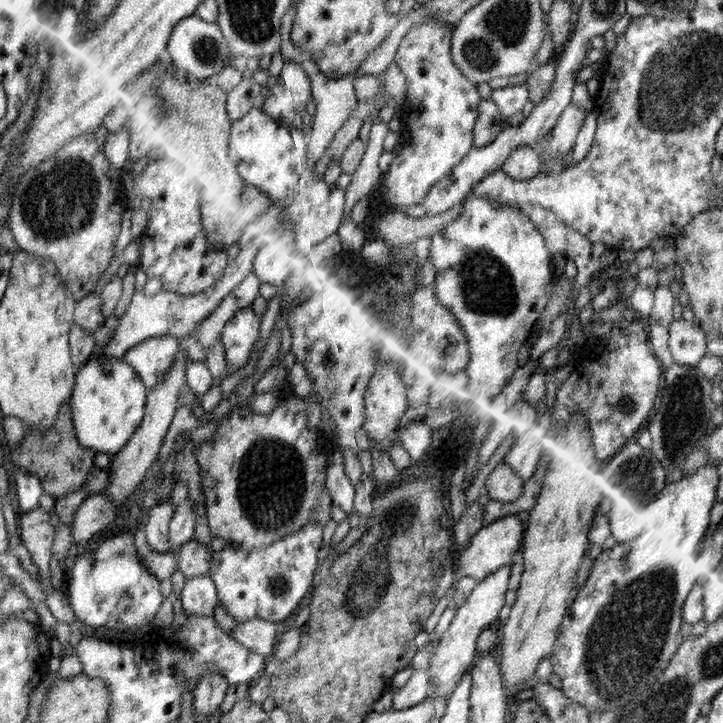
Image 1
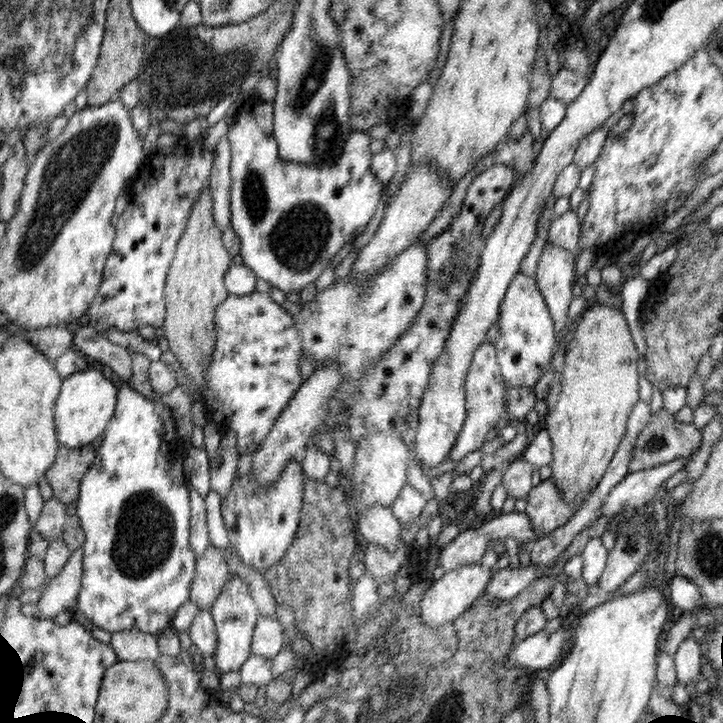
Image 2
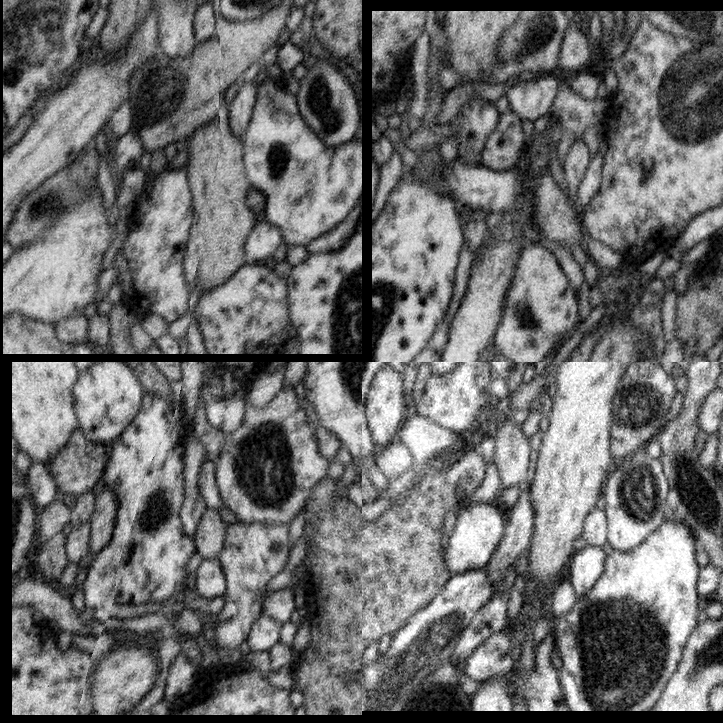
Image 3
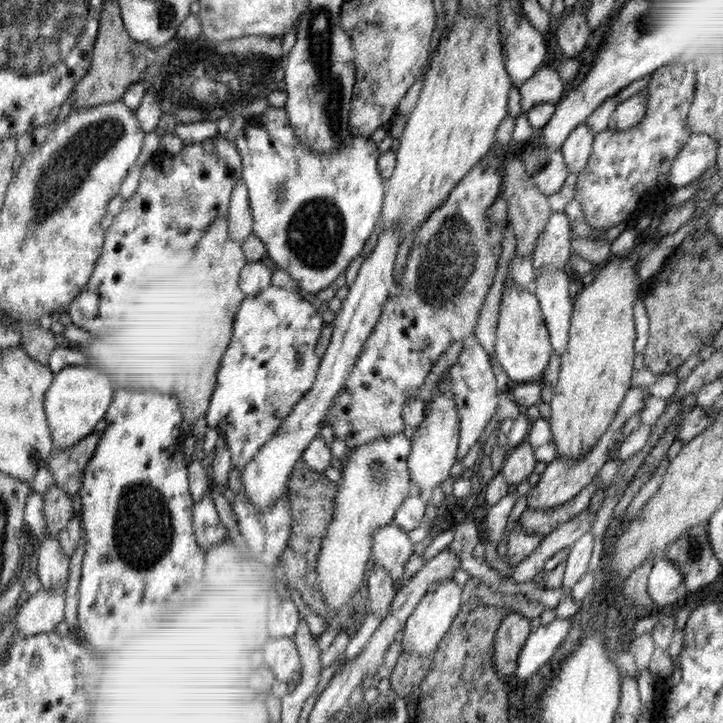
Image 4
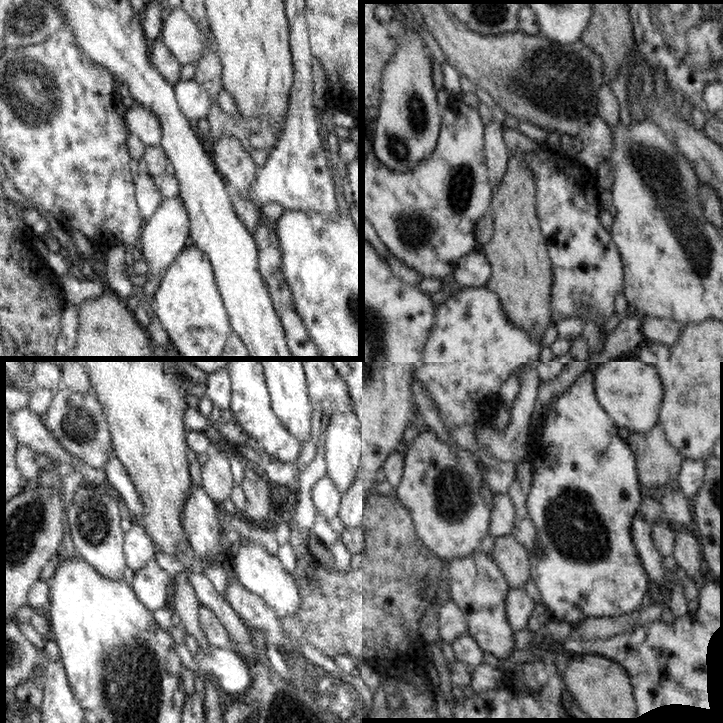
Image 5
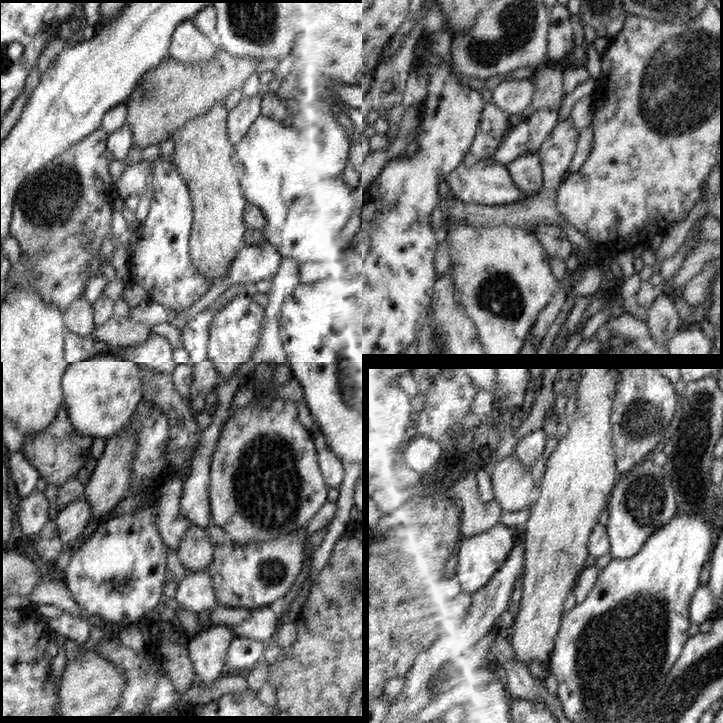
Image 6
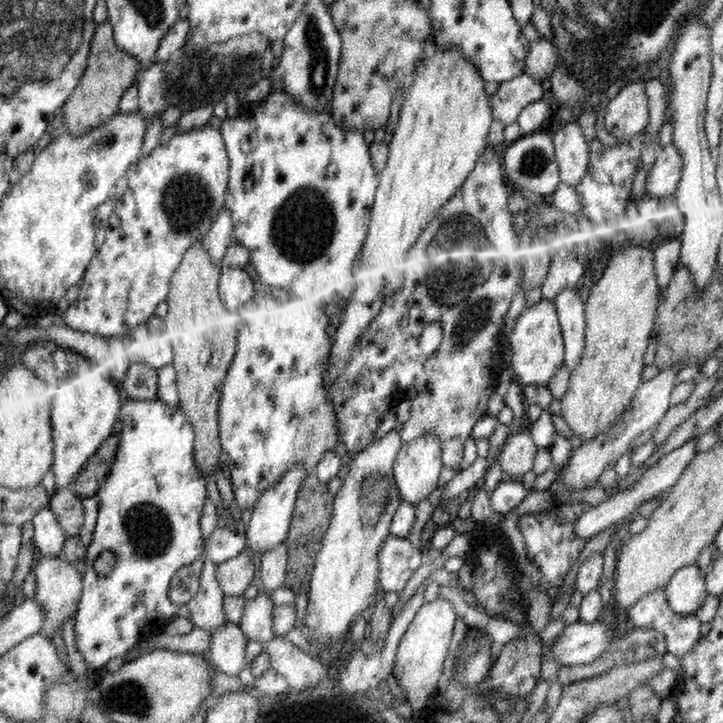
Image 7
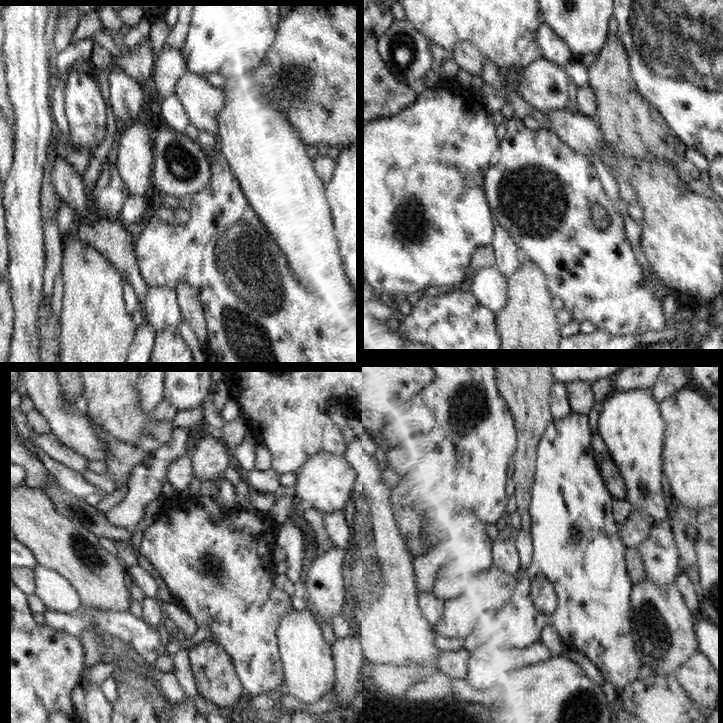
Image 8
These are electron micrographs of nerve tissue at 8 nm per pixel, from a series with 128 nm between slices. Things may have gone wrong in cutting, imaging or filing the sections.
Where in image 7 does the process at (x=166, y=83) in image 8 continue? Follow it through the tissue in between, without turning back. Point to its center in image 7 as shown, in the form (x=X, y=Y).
(x=543, y=58)

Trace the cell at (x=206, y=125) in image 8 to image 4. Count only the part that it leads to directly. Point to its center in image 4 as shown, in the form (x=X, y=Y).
(x=547, y=87)

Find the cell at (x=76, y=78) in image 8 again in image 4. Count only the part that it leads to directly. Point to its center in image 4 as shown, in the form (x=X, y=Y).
(x=628, y=115)

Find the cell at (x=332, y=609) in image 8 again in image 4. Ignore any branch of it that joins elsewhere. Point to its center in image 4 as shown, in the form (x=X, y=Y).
(x=393, y=547)

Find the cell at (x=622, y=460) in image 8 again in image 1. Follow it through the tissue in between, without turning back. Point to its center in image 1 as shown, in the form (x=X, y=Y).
(x=111, y=401)

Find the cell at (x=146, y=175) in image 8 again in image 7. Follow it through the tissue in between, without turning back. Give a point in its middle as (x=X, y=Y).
(x=571, y=150)

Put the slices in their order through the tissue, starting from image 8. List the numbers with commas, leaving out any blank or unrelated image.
8, 7, 4, 2, 5, 3, 6, 1

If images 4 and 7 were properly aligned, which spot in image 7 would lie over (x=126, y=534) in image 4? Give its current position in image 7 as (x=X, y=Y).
(x=133, y=538)

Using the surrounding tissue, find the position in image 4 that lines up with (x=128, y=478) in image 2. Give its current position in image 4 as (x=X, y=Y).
(x=125, y=466)

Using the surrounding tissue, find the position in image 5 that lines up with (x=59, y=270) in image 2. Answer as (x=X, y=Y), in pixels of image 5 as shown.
(x=671, y=270)

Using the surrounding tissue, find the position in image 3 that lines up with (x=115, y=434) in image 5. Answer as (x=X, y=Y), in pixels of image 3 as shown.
(x=610, y=417)

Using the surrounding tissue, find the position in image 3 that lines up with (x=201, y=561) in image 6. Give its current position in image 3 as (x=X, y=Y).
(x=208, y=538)

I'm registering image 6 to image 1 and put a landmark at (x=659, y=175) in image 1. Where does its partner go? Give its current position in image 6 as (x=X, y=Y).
(x=662, y=174)

